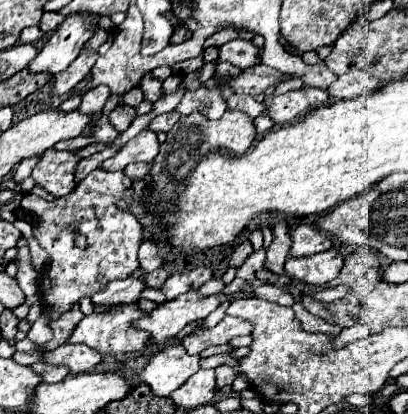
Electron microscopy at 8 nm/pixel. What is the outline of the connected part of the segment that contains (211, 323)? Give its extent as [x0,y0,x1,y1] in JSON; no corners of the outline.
[205,302,230,328]

